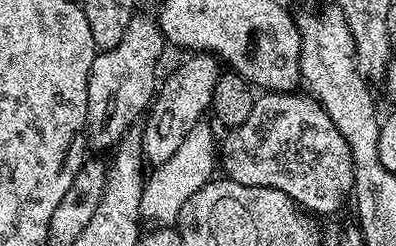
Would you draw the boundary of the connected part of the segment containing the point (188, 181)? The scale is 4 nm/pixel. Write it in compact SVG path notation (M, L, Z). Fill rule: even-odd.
M196 123L194 129L186 133L182 145L178 145L174 157L170 157L170 161L156 167L147 176L140 202L140 218L145 224L171 228L180 218L182 205L186 205L186 201L190 201L190 197L194 197L194 193L198 193L198 189L202 189L202 185L206 185L213 178L212 167L214 171L218 163L218 147L215 142L212 144L213 124L209 123Z

